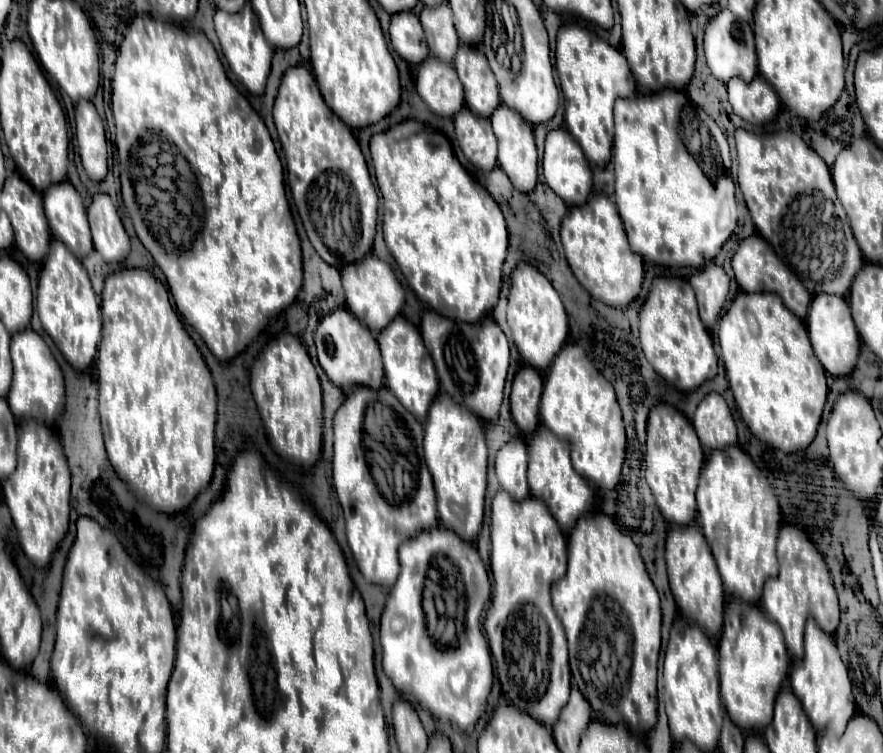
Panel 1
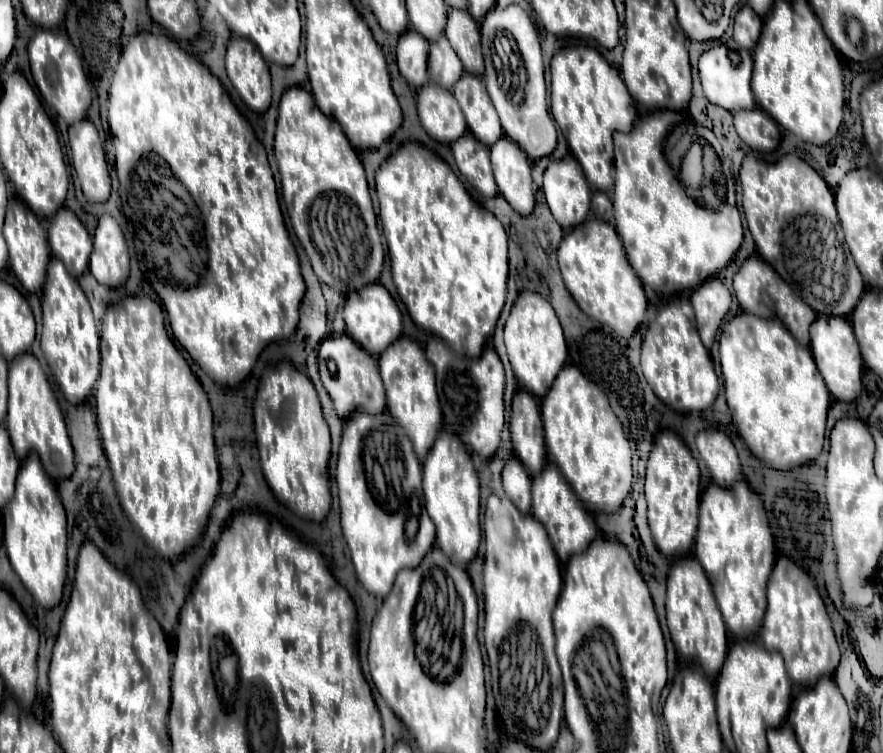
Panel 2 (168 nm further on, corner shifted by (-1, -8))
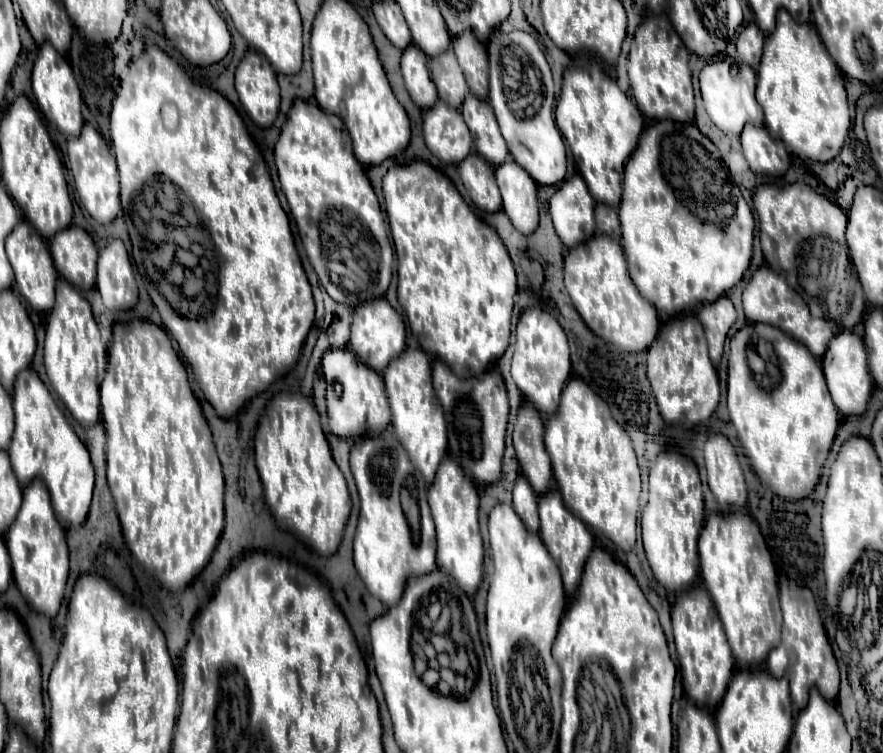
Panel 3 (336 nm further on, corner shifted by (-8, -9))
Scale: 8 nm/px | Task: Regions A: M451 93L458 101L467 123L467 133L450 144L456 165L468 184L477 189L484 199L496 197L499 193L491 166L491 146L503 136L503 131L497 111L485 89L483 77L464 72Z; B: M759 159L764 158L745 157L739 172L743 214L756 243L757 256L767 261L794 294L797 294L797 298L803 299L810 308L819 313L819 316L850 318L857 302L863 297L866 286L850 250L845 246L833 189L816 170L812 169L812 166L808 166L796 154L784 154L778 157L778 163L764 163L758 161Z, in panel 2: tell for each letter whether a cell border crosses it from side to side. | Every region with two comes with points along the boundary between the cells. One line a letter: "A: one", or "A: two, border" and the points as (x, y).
A: two, border (467, 132), (479, 142), (490, 148)
B: one

